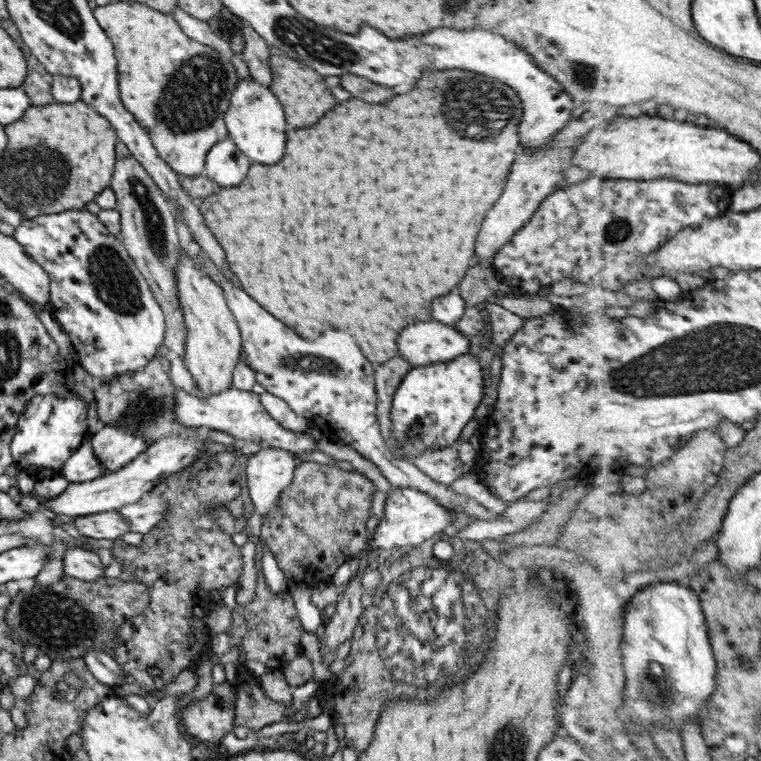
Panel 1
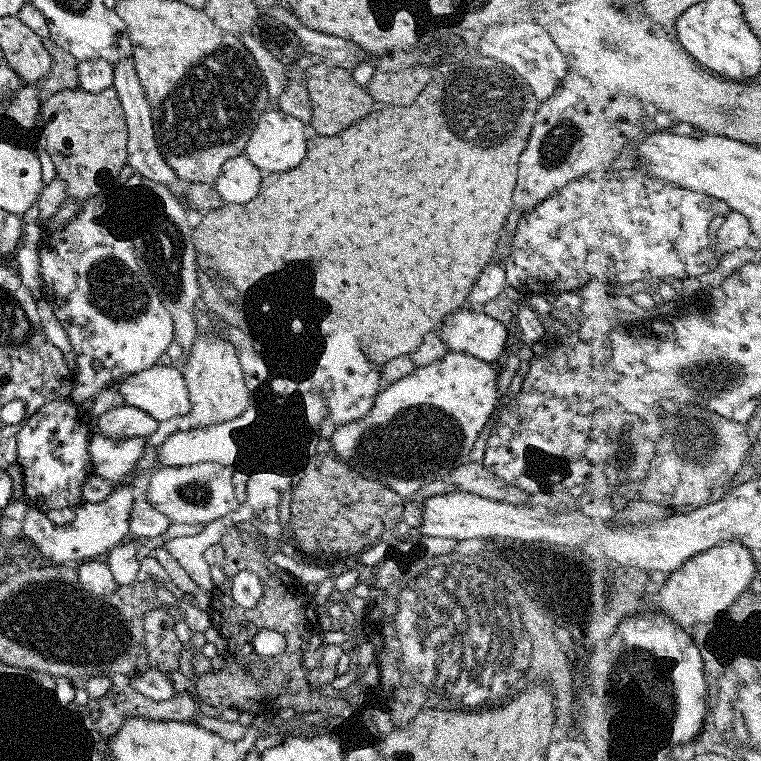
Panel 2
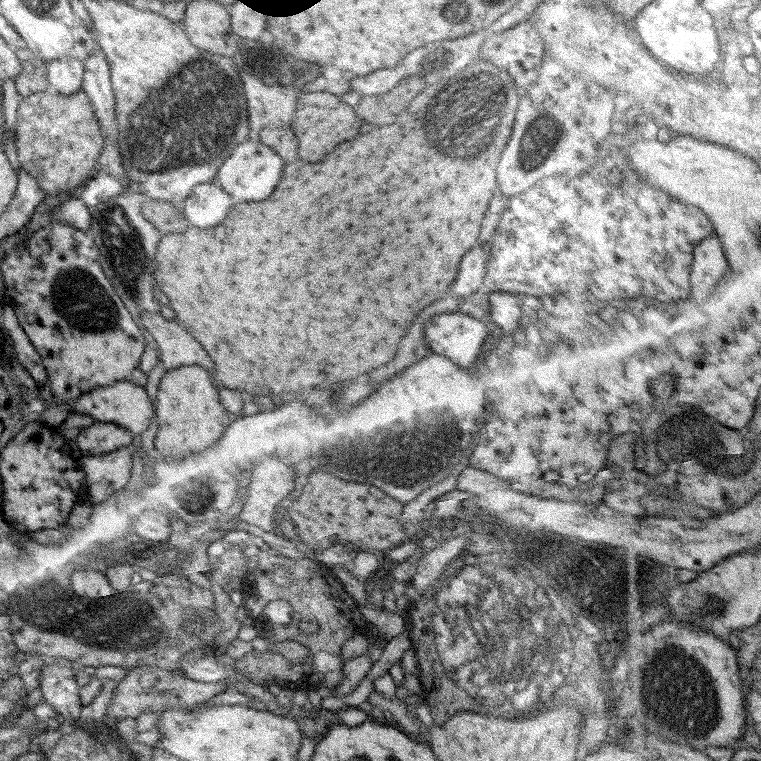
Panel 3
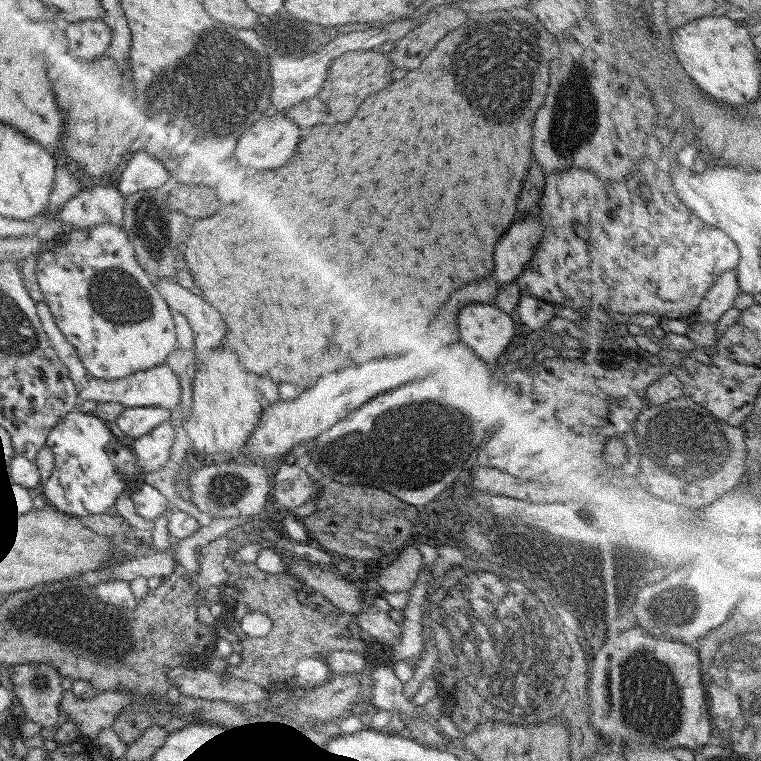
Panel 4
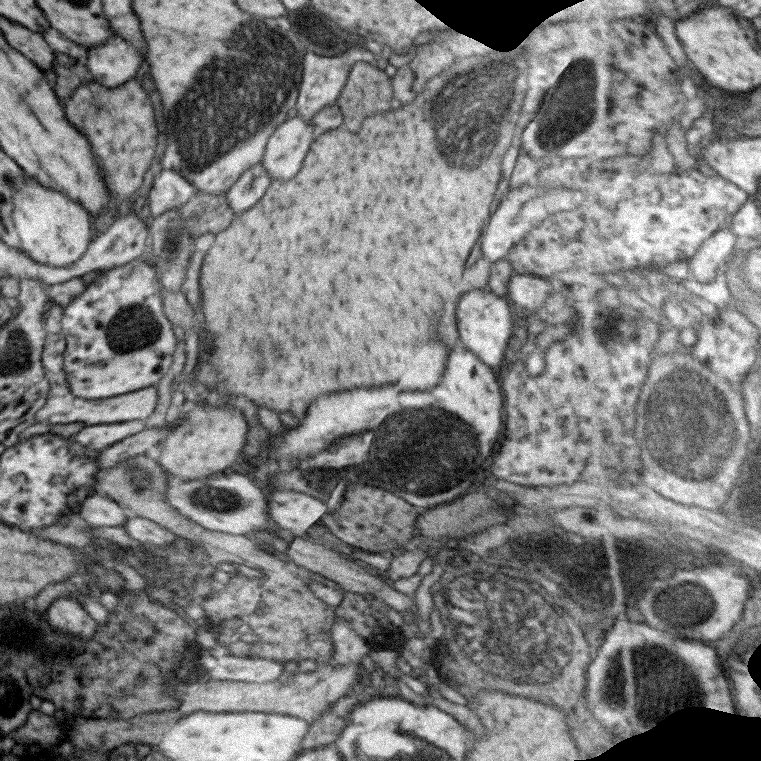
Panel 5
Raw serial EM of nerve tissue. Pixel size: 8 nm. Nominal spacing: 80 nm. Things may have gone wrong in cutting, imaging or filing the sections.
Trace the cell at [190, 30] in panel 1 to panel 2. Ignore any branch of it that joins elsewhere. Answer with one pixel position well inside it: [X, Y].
[276, 73]

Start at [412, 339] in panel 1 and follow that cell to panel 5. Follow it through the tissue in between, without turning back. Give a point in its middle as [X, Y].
[484, 324]

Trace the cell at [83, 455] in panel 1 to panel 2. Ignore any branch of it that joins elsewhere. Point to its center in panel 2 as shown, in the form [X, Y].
[114, 460]

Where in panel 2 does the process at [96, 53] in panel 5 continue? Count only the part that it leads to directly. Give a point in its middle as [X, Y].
[95, 76]

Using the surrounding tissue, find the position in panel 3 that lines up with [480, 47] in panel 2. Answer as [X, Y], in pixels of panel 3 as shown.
[464, 56]

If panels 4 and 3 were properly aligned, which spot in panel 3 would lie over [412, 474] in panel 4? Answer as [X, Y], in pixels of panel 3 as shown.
[405, 475]

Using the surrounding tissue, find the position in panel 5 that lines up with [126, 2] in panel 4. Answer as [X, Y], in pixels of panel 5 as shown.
[149, 25]

